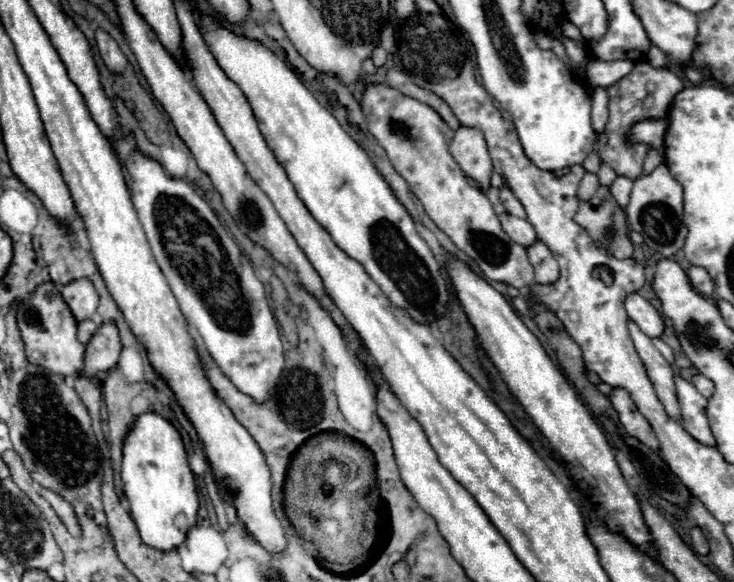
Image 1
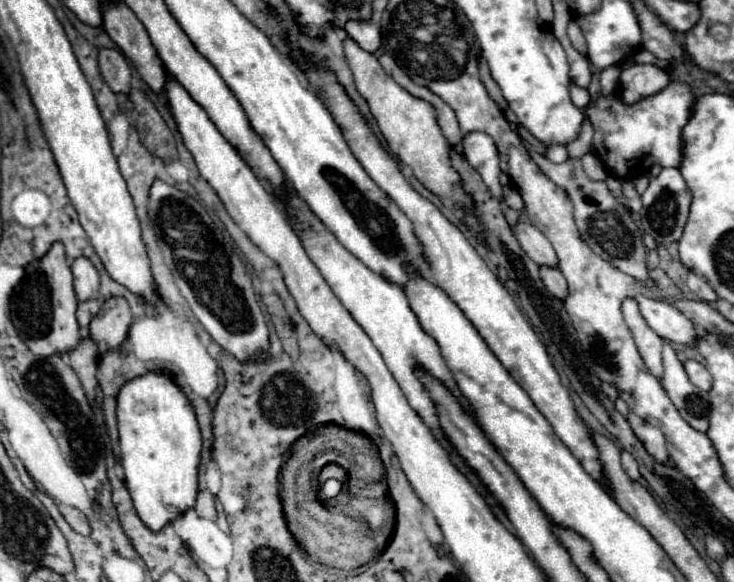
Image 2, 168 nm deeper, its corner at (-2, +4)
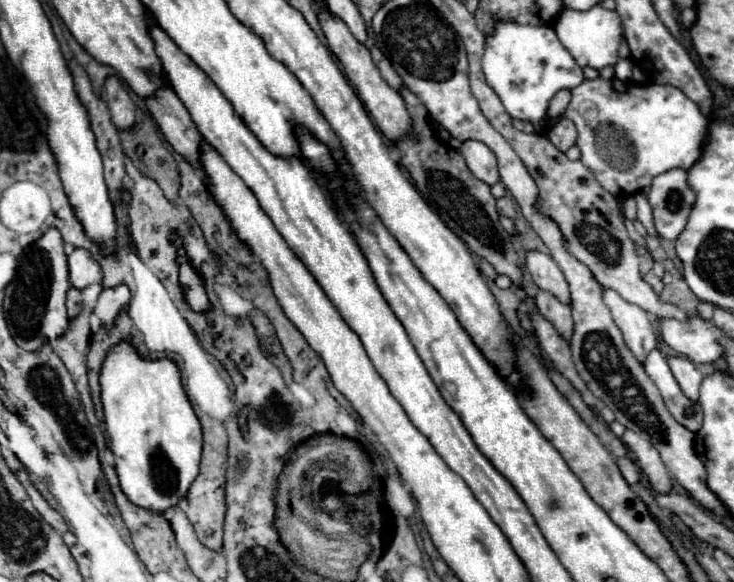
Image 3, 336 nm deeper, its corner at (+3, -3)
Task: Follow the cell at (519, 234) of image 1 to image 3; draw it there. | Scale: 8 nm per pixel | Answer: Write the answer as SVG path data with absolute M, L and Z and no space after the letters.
M529 250L525 268L539 288L553 292L553 296L557 296L559 300L565 300L565 304L569 304L569 288L565 284L565 276L557 268L557 264L553 262L551 256L537 252L537 250Z

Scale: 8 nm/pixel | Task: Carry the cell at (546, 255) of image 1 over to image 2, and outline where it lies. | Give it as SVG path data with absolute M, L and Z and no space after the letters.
M540 267L540 277L546 285L546 289L552 293L552 297L558 297L558 299L566 299L566 293L568 293L568 285L566 285L566 279L564 275L560 273L560 269L552 269L552 267Z

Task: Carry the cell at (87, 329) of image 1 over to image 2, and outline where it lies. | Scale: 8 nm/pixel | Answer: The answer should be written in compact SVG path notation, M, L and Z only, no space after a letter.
M97 295L90 301L80 301L78 303L78 311L76 311L76 317L78 317L78 325L80 327L86 327L90 323L90 319L98 313L98 309L102 307L104 301Z

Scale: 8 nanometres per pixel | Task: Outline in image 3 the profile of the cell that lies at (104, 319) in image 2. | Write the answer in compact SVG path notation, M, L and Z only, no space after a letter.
M117 286L117 288L105 288L99 296L99 302L95 306L95 316L101 320L105 330L111 330L115 324L115 318L119 316L119 312L129 304L131 294L129 288L125 286Z

